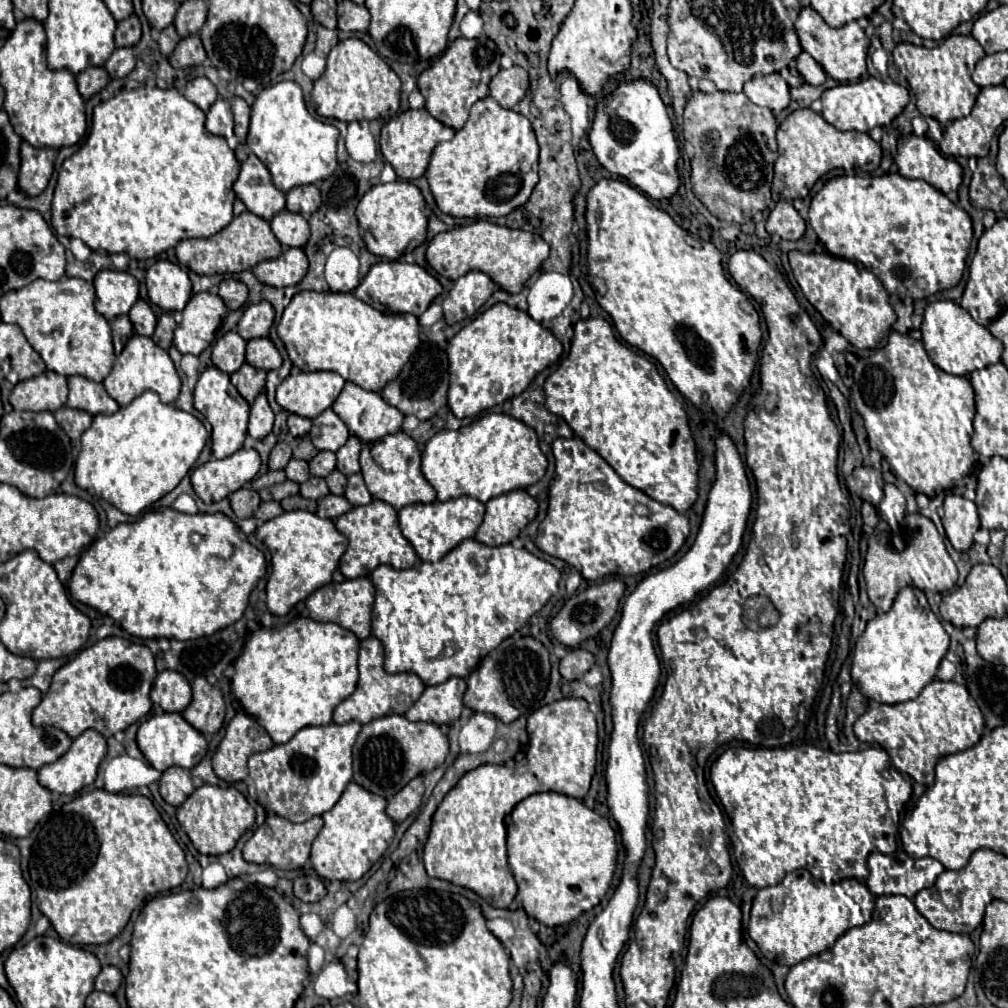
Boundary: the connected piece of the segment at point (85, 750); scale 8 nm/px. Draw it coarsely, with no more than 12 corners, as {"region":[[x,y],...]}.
{"region":[[87,729],[55,763],[37,771],[49,791],[93,785],[107,743]]}

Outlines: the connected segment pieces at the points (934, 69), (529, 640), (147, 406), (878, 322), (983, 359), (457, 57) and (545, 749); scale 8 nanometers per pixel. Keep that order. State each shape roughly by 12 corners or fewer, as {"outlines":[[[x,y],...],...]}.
{"outlines":[[[949,35],[892,55],[923,117],[971,113],[979,87],[969,65],[985,57],[973,37]],[[515,633],[467,677],[465,707],[503,723],[545,697],[549,651]],[[145,391],[93,417],[75,483],[137,517],[203,451],[197,417]],[[791,251],[807,301],[857,349],[897,321],[871,271]],[[953,301],[925,307],[931,361],[967,375],[1001,361],[1003,343]],[[487,37],[455,39],[417,79],[425,109],[459,131],[501,69]],[[585,699],[527,719],[527,759],[479,765],[437,807],[429,877],[507,909],[505,817],[535,793],[583,799]]]}

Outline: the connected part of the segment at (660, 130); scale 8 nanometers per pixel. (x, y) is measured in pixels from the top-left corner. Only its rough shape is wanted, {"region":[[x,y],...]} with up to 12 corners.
{"region":[[651,81],[595,107],[589,143],[651,199],[677,191],[679,147]]}

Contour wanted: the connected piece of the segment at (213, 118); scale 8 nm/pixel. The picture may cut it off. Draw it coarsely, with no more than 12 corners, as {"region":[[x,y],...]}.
{"region":[[225,99],[207,111],[209,133],[225,137],[229,147],[239,145],[233,133],[233,113]]}

